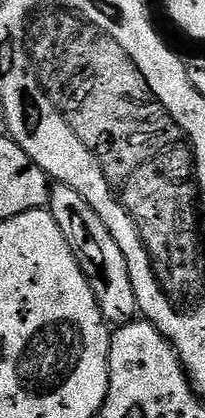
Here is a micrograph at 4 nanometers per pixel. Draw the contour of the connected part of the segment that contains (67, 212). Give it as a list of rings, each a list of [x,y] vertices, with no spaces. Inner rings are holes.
[[[61,183],[53,186],[47,210],[52,212],[54,221],[58,221],[58,229],[62,229],[62,237],[66,237],[66,245],[70,245],[105,321],[109,325],[133,322],[137,318],[138,308],[134,285],[130,285],[130,269],[126,265],[126,257],[122,257],[122,249],[118,249],[118,241],[114,241],[114,237],[110,237],[110,229],[102,225],[102,217],[98,217],[98,213],[82,201],[79,193],[74,193],[74,189]]]

